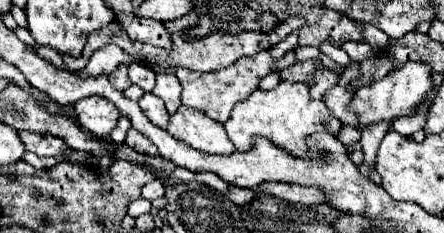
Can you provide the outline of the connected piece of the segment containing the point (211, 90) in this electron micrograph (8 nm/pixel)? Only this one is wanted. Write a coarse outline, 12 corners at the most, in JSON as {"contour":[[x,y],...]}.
{"contour":[[295,50],[237,60],[219,72],[173,72],[181,102],[227,122],[271,70],[293,66]]}

